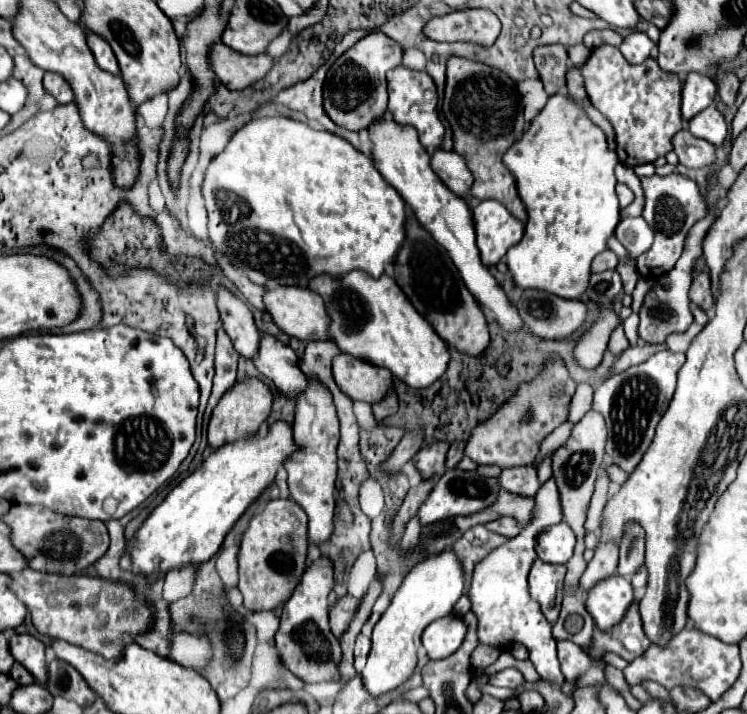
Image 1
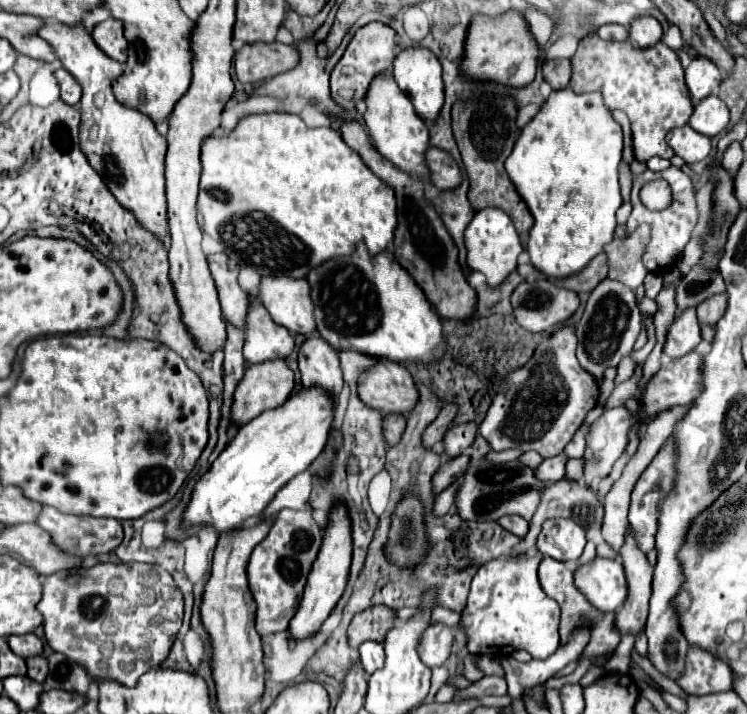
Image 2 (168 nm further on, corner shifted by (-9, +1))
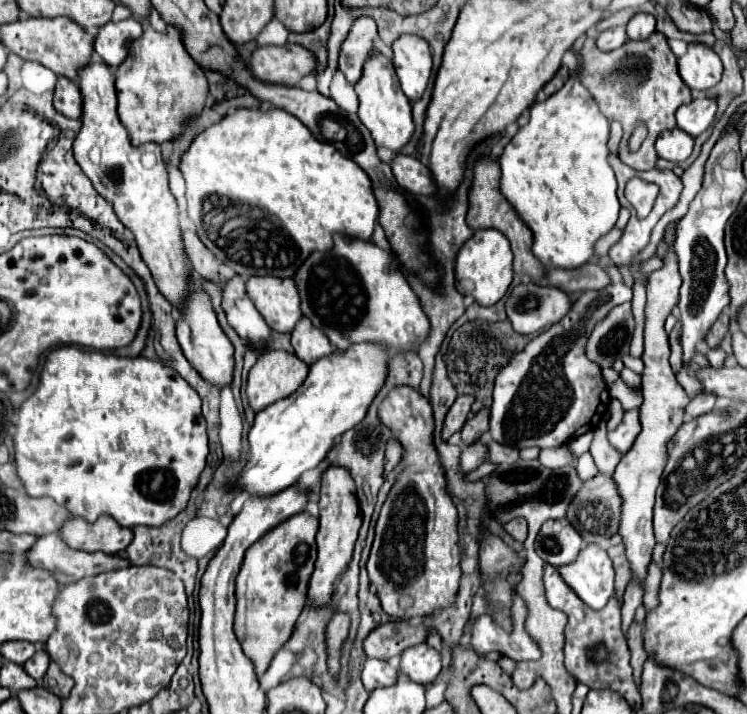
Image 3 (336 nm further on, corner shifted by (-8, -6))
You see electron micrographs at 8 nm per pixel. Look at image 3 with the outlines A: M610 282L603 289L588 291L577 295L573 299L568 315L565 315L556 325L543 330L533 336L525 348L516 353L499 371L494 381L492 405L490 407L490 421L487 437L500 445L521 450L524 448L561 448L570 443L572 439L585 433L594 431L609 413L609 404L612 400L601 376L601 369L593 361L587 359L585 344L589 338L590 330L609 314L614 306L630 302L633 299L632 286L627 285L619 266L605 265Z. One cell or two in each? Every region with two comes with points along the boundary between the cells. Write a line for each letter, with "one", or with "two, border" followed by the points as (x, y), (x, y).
A: one

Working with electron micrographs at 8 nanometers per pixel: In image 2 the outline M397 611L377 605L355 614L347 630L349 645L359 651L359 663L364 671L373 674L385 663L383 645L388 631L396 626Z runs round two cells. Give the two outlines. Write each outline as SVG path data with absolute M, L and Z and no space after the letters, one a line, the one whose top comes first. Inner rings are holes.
M377 605L355 614L347 630L349 645L359 649L364 641L384 645L388 631L396 626L397 611L384 605Z
M364 641L359 646L359 663L362 663L364 671L373 674L375 670L379 670L385 663L385 650L379 642Z

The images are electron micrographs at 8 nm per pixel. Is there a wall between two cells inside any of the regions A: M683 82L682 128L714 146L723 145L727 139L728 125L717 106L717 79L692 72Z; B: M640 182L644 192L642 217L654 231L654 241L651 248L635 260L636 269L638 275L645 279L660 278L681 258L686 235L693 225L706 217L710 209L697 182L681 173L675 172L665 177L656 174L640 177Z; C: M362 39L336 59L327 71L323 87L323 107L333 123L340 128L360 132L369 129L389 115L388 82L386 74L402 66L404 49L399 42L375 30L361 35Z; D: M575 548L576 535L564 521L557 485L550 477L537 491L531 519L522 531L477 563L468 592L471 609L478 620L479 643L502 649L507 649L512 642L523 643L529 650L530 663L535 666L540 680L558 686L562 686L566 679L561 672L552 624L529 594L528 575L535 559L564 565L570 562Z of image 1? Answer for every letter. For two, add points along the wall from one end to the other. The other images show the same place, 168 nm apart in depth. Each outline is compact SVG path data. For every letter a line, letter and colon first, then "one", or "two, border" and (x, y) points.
A: two, border (716, 105), (708, 106), (698, 113), (688, 123), (688, 129)
B: one
C: one
D: two, border (563, 520), (548, 526), (536, 538), (534, 550), (538, 557)

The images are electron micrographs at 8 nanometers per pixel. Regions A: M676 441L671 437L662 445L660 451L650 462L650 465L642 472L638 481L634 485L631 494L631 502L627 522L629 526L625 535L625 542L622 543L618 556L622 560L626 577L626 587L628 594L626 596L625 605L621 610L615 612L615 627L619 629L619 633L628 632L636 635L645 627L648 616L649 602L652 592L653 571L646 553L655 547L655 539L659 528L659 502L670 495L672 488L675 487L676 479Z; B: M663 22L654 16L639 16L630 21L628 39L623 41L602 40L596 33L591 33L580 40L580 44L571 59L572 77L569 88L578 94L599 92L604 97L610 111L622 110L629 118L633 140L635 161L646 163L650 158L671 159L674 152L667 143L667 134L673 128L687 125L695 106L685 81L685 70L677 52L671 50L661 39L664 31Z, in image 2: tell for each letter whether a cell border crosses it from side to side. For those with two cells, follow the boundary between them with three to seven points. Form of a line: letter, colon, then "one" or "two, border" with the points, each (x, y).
A: two, border (629, 525), (634, 540), (645, 553)
B: two, border (628, 38), (638, 48), (654, 45), (660, 38)

